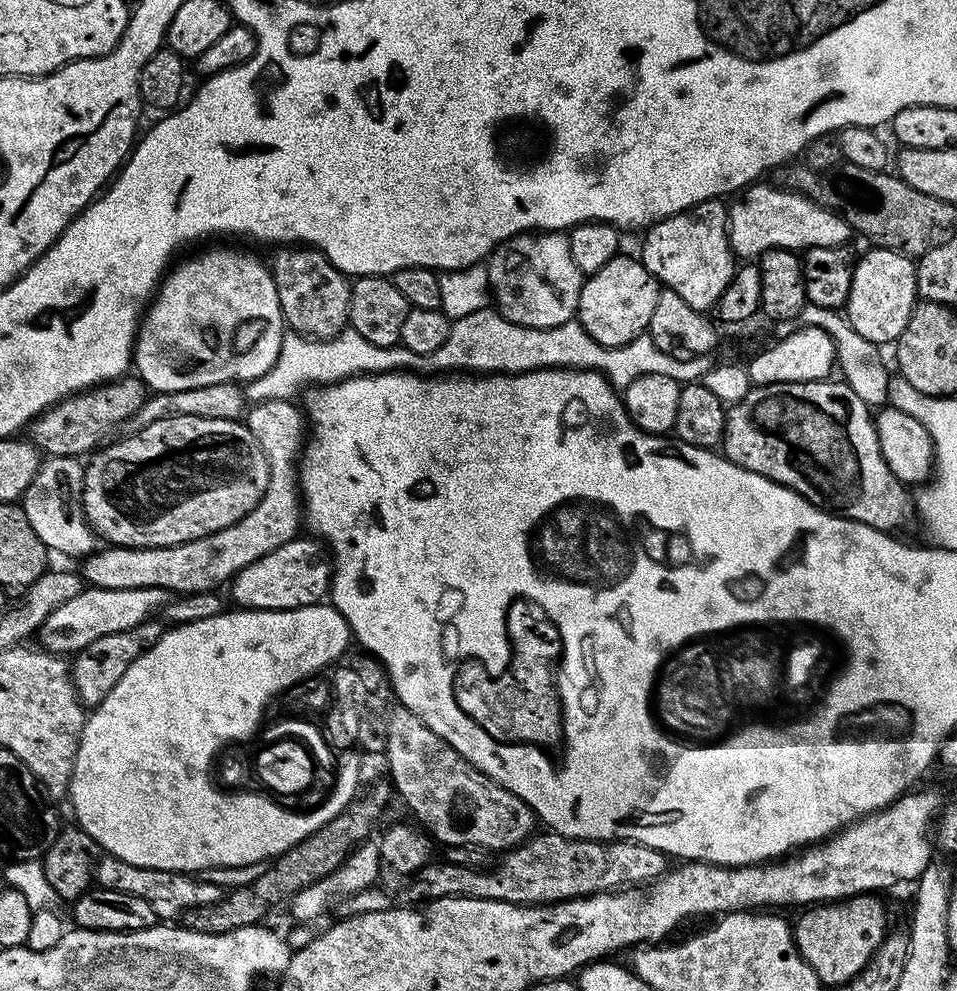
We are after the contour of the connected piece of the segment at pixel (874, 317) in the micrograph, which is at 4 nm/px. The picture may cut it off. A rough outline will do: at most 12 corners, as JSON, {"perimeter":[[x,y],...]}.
{"perimeter":[[875,246],[856,261],[846,317],[892,346],[918,303],[913,257]]}

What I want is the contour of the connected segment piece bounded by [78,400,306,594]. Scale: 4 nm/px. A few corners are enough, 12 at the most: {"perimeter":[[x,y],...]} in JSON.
{"perimeter":[[292,400],[246,423],[264,497],[234,526],[161,548],[100,546],[85,585],[211,592],[297,539],[306,424]]}

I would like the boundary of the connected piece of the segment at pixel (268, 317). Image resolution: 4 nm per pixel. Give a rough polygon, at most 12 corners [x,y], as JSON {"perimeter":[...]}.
{"perimeter":[[208,248],[136,334],[152,392],[257,380],[286,335],[269,265]]}

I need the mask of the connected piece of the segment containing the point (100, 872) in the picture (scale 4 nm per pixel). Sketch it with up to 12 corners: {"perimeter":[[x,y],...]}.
{"perimeter":[[101,855],[95,887],[134,894],[164,922],[218,902],[204,878]]}

